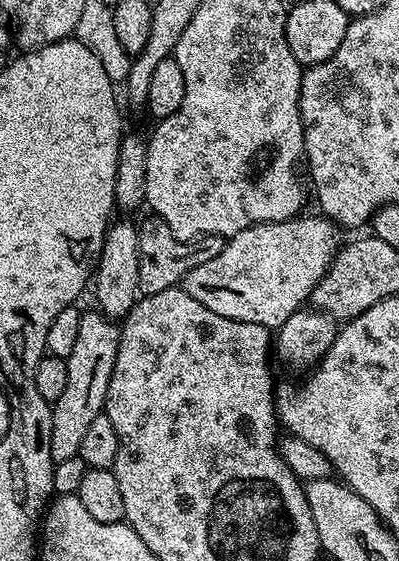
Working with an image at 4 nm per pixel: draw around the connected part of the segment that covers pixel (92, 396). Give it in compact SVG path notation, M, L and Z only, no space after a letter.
M99 310L85 311L78 330L78 342L74 351L66 357L66 390L62 398L52 404L52 429L50 430L50 454L53 461L65 460L79 456L82 437L94 418L104 410L106 386L110 386L110 374L118 358L120 341L120 324Z

